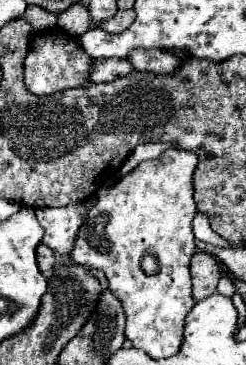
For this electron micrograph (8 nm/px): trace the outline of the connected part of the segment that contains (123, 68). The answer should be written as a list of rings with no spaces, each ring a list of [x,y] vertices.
[[[93,59],[89,79],[95,83],[107,83],[117,77],[129,75],[133,67],[125,59]]]

